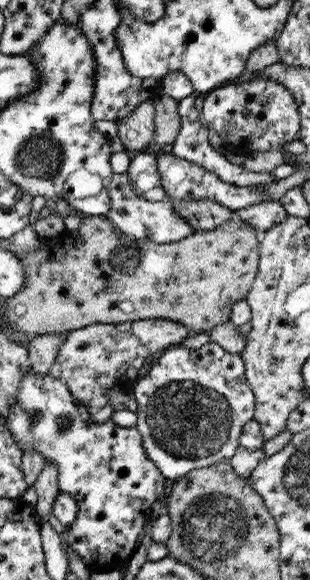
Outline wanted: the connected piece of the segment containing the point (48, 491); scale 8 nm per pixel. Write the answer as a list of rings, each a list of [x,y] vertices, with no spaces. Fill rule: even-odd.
[[[45,462],[41,473],[34,481],[33,487],[38,495],[38,502],[35,505],[36,513],[42,521],[47,520],[52,514],[52,507],[57,497],[58,486],[58,469],[53,462]]]

